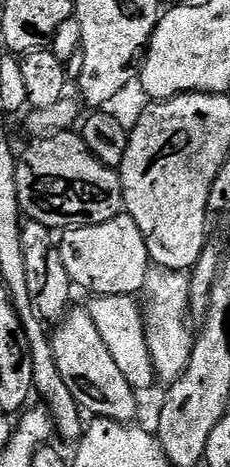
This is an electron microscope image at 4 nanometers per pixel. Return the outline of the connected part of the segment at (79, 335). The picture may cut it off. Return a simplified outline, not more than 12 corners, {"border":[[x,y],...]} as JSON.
{"border":[[89,310],[53,328],[56,369],[83,412],[127,425],[139,396]]}

